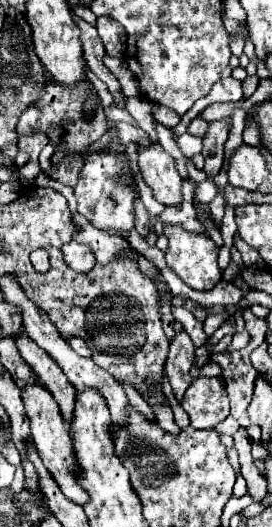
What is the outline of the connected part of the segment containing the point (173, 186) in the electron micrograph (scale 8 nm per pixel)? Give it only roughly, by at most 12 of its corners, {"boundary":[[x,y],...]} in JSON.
{"boundary":[[160,143],[138,147],[144,183],[164,205],[182,201],[182,177]]}

